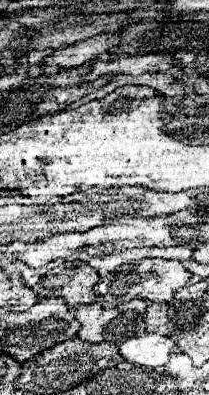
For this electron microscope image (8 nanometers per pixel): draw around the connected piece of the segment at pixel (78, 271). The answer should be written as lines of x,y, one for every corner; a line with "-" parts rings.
82,260
64,262
52,270
32,286
40,298
58,296
64,298
70,308
80,304
94,304
102,302
100,296
94,294
94,284
100,280
100,274

